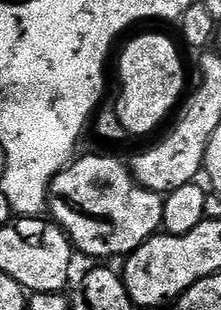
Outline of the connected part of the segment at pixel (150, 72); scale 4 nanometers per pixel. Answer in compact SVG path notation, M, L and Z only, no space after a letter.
M148 32L125 46L120 56L120 97L116 100L115 119L129 137L150 135L171 114L172 107L181 103L183 92L184 60L170 37Z

